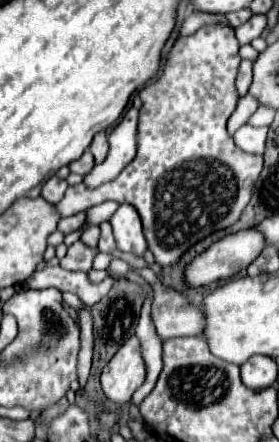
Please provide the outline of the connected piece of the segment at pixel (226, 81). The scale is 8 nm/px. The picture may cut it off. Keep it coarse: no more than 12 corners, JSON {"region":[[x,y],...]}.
{"region":[[235,30],[177,38],[139,150],[59,216],[131,204],[161,266],[233,226],[263,158],[227,134]]}

